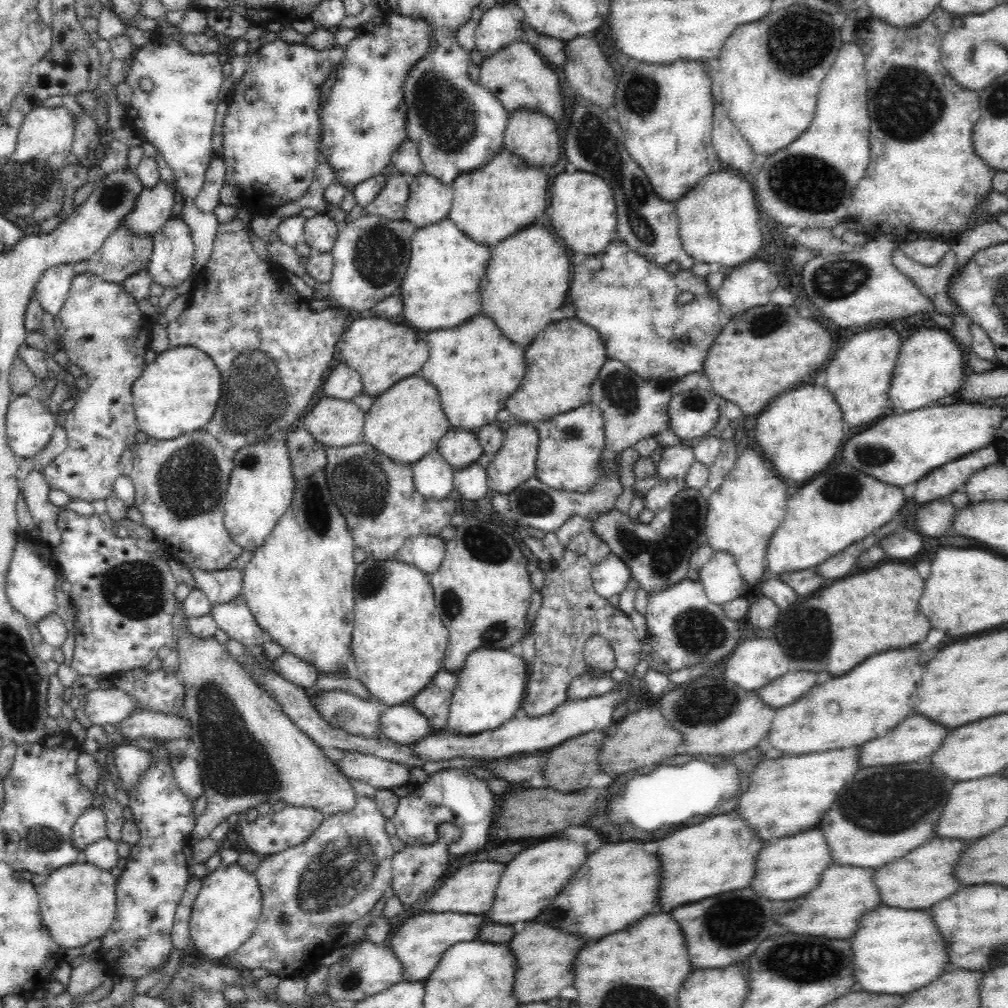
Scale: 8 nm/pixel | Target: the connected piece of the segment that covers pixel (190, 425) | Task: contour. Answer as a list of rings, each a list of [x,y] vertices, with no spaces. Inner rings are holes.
[[[195,346],[168,349],[148,364],[132,384],[133,407],[140,432],[158,440],[203,430],[220,398],[220,371],[212,358]]]

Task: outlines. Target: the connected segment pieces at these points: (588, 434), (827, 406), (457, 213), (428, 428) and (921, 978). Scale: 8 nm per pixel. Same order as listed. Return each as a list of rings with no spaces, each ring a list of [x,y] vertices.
[[[590,402],[578,408],[567,410],[545,421],[535,423],[538,431],[538,452],[534,474],[552,490],[590,494],[602,477],[620,476],[614,473],[612,465],[604,459],[605,424],[602,413]]]
[[[806,384],[770,400],[759,413],[756,442],[770,466],[788,480],[804,482],[822,472],[838,452],[844,440],[846,424],[836,397],[820,384]]]
[[[506,148],[482,168],[458,174],[450,187],[454,196],[448,217],[466,236],[489,247],[522,227],[539,223],[538,218],[548,210],[548,174]]]
[[[420,373],[412,374],[375,396],[372,406],[365,412],[363,440],[394,462],[411,465],[430,450],[436,450],[440,438],[450,427],[438,389]]]
[[[880,905],[864,914],[852,936],[854,978],[876,994],[908,994],[940,978],[950,964],[942,933],[932,920],[929,910],[904,910],[897,906]]]

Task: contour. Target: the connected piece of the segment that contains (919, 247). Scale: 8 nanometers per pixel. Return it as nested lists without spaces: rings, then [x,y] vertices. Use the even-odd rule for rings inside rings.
[[[926,238],[908,239],[906,242],[898,243],[897,247],[908,258],[924,266],[934,266],[951,249],[951,242]]]

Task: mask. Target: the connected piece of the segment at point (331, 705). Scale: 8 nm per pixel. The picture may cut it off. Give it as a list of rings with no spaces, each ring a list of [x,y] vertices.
[[[308,690],[310,703],[320,717],[334,728],[363,737],[380,732],[378,714],[386,705],[381,700],[362,699],[343,690]]]

